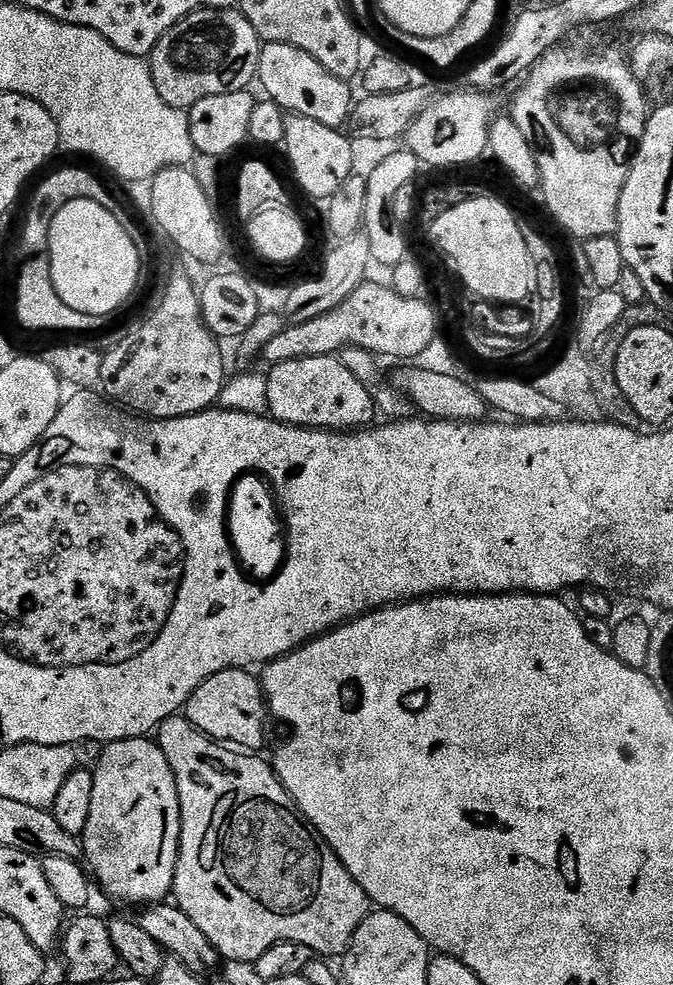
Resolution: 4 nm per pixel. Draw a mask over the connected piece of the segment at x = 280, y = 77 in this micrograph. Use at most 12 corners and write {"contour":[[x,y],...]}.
{"contour":[[264,44],[257,79],[284,111],[343,129],[349,81],[305,51]]}

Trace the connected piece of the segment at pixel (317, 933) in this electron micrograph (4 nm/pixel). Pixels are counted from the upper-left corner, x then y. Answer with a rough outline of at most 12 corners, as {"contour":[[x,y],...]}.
{"contour":[[184,714],[176,907],[225,961],[343,957],[370,901],[260,754]]}

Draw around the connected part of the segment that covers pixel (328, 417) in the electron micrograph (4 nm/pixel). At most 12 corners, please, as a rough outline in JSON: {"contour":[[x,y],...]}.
{"contour":[[339,357],[267,370],[281,424],[341,433],[377,419],[371,389]]}

